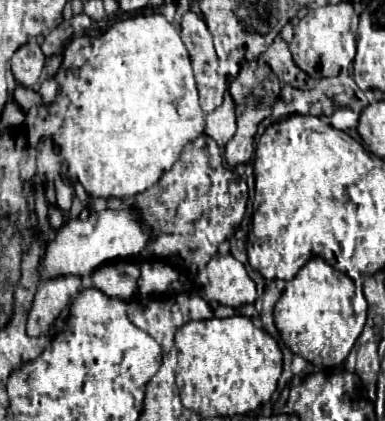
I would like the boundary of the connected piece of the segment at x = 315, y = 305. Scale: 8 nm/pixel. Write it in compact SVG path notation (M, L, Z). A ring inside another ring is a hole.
M308 260L298 274L286 282L282 298L274 306L274 324L292 350L314 366L340 366L350 348L362 334L368 315L364 294L355 294L355 284L346 276L324 264Z

